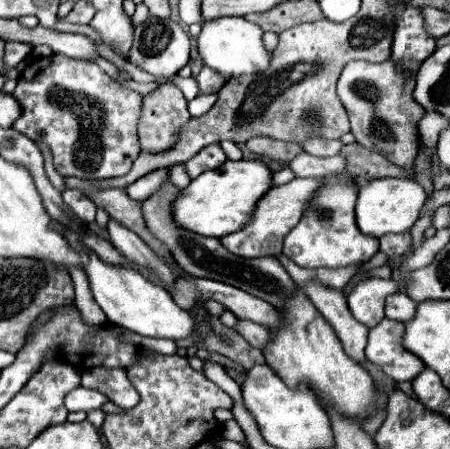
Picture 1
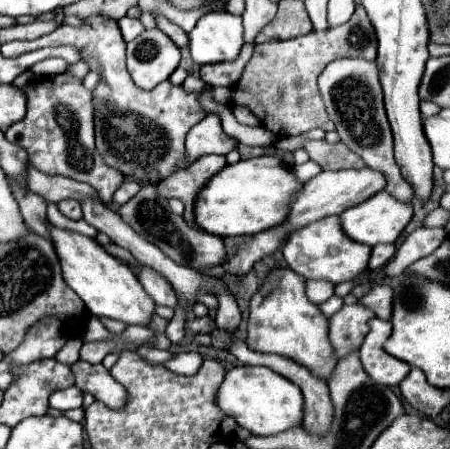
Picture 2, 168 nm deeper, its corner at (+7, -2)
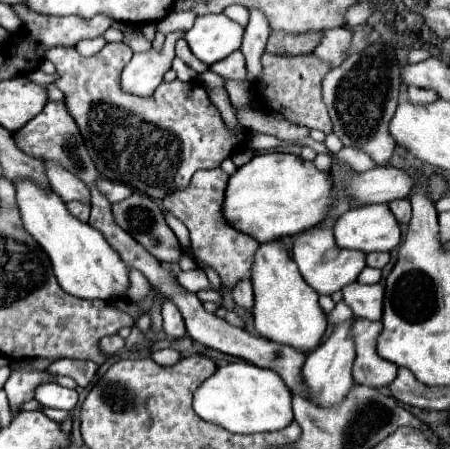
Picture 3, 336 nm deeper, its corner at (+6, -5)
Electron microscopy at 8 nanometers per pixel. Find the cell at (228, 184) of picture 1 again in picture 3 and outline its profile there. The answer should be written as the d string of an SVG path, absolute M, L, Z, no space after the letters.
M264 152L256 154L230 176L222 214L234 230L258 238L258 242L272 242L282 236L294 236L322 222L332 204L330 190L330 176L318 172L312 162L286 152Z

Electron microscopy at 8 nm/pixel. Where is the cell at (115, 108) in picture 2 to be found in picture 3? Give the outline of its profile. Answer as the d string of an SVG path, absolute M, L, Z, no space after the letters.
M108 42L98 54L90 58L80 56L76 48L54 46L44 52L44 58L54 62L56 72L60 74L56 86L64 92L66 106L78 122L86 148L102 176L108 180L130 184L150 198L164 198L166 194L172 194L172 190L186 188L194 172L220 166L220 162L246 140L244 130L234 134L226 130L218 108L208 100L206 90L202 90L198 82L162 82L156 88L154 96L148 98L124 92L120 88L120 72L132 58L132 50L124 42Z

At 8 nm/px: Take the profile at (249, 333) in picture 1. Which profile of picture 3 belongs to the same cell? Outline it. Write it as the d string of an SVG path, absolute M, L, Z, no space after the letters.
M196 268L196 270L190 270L190 272L180 272L178 274L178 282L182 288L186 288L188 292L198 292L198 290L214 290L210 280L206 278L206 274Z

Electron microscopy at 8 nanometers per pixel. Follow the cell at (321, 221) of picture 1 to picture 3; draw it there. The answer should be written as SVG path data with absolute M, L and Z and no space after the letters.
M314 226L306 232L300 232L294 240L292 246L292 258L298 264L298 270L302 274L302 278L318 292L318 294L328 294L328 296L320 296L320 306L322 310L328 314L334 308L334 300L330 298L330 294L342 290L344 286L352 284L358 280L360 272L366 266L366 254L358 252L358 250L342 250L336 246L334 234L330 228L326 226Z

